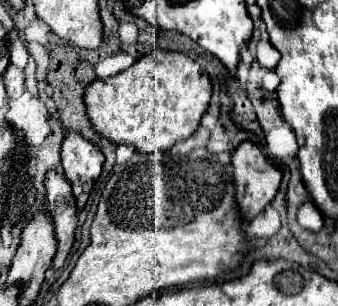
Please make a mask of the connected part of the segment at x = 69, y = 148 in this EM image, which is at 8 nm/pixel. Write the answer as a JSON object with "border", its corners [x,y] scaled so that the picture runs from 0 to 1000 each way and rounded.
{"border":[[[204,428],[192,435],[192,454],[180,467],[180,520],[192,572],[210,592],[228,676],[246,683],[281,585],[299,572],[311,513],[281,467],[269,467],[228,428]]]}

